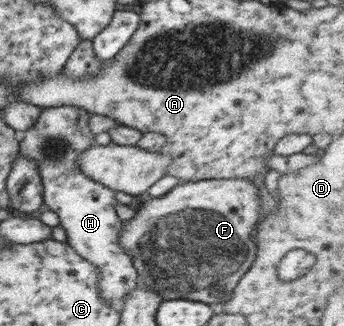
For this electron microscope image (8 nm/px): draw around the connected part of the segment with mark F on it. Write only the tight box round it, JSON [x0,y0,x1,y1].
[119,179,261,303]

